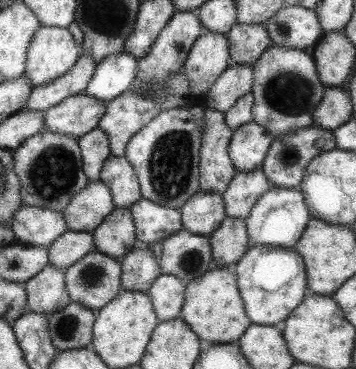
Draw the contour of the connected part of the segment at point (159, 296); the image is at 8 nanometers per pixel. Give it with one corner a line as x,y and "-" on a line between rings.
160,274
147,289
150,303
158,321
179,317
183,303
185,284
172,275

